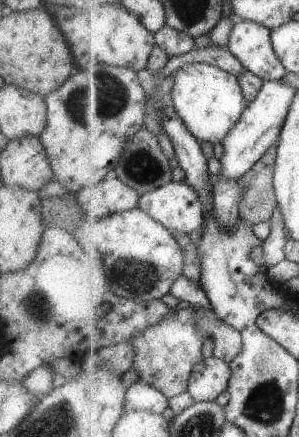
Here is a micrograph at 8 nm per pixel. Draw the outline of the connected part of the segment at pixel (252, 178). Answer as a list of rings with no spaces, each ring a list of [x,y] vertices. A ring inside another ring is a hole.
[[[271,148],[238,183],[246,189],[240,203],[239,219],[250,225],[268,222],[278,199],[275,189],[276,149]]]

